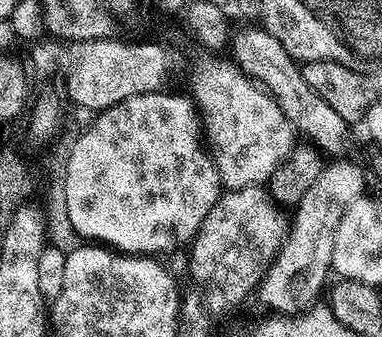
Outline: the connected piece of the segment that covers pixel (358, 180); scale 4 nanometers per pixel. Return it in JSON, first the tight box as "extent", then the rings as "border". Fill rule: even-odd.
{"extent":[257,159,365,315],"border":[[[337,159],[334,165],[326,164],[321,170],[319,179],[311,183],[311,188],[307,190],[307,195],[297,204],[294,217],[291,217],[291,224],[285,234],[285,241],[281,245],[281,250],[277,257],[269,265],[268,271],[261,278],[261,283],[257,288],[257,296],[260,301],[269,309],[282,309],[282,314],[297,315],[310,308],[318,300],[317,296],[322,296],[326,288],[327,280],[325,276],[330,276],[333,260],[331,251],[335,243],[335,230],[339,228],[339,219],[343,219],[343,211],[348,207],[350,201],[354,200],[362,192],[365,185],[365,177],[361,174],[361,169],[357,165],[352,165],[349,161]]]}

